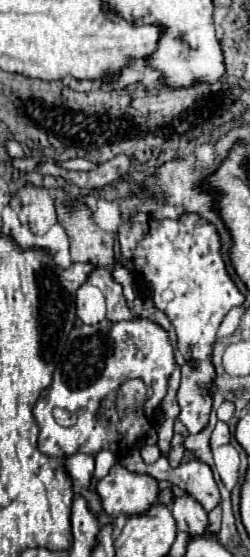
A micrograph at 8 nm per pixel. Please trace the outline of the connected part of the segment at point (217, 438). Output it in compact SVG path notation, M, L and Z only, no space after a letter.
M218 422L216 428L214 428L214 432L212 432L210 446L212 446L212 450L214 450L214 448L218 448L218 446L222 446L222 444L228 444L228 442L230 442L230 430L228 430L228 426L226 426L224 422Z

